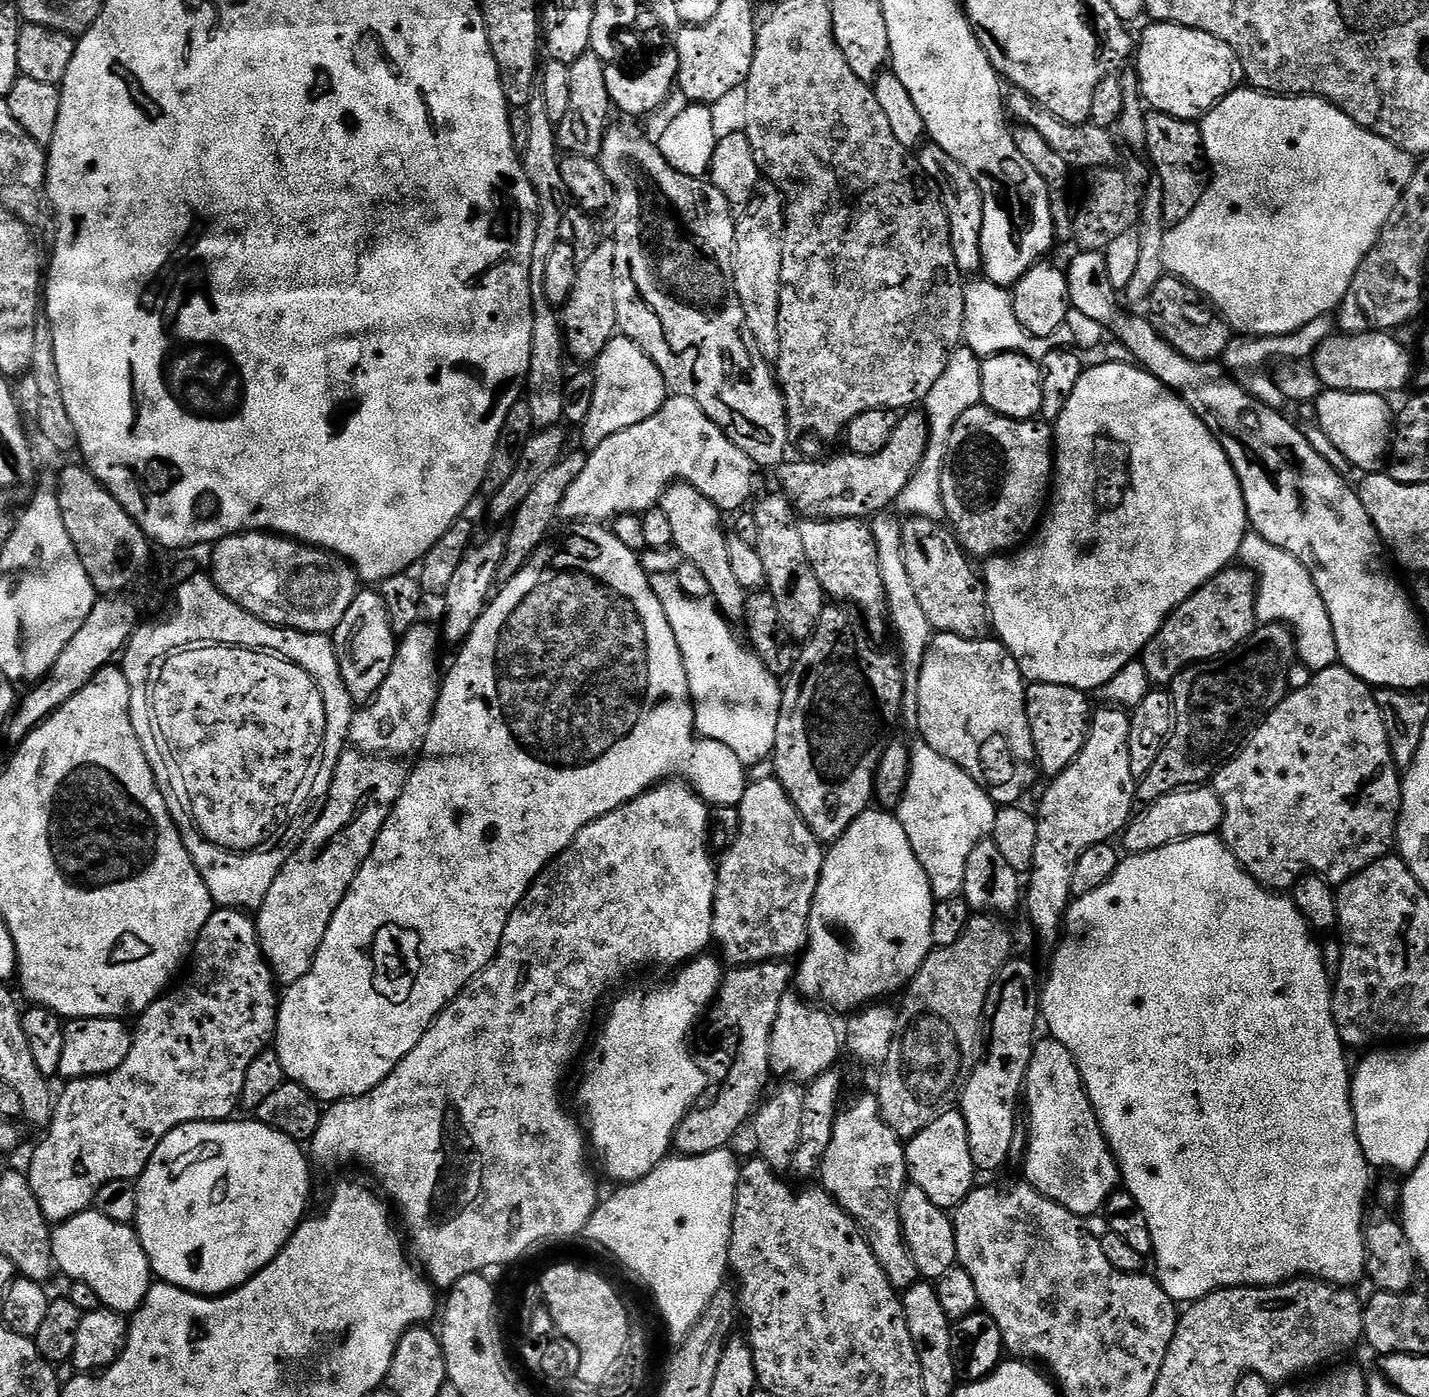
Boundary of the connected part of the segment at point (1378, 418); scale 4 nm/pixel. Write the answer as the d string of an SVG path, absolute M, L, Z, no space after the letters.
M1324 390L1315 399L1318 410L1316 424L1349 459L1353 469L1371 474L1381 467L1380 459L1387 457L1394 439L1394 408L1379 392L1343 392Z

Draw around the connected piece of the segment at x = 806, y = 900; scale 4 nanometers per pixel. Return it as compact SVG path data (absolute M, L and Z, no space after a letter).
M775 778L749 783L738 811L738 838L719 857L716 870L715 947L720 947L719 955L728 966L799 957L808 943L810 910L822 874L825 845L806 826L790 794Z

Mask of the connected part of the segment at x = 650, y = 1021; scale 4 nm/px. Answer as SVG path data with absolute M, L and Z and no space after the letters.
M705 954L689 960L675 973L677 976L661 988L652 988L649 992L636 988L633 992L622 993L613 1002L600 1028L596 1045L589 1050L588 1057L587 1052L583 1057L584 1073L576 1088L576 1104L580 1107L579 1115L595 1159L596 1156L600 1159L601 1170L610 1179L617 1180L617 1185L633 1184L646 1178L663 1162L673 1151L672 1139L676 1137L682 1118L704 1092L704 1069L688 1049L688 1035L696 1023L696 1027L701 1023L720 988L722 964L713 956Z

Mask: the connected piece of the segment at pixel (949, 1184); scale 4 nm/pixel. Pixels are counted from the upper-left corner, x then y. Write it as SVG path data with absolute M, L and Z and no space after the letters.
M949 1110L943 1112L926 1130L922 1130L917 1136L907 1141L904 1149L904 1157L908 1163L908 1178L913 1184L917 1184L925 1192L926 1198L934 1202L934 1206L945 1210L954 1210L964 1201L973 1190L974 1181L978 1176L974 1162L970 1158L970 1138L966 1134L966 1122L964 1115L959 1110Z

